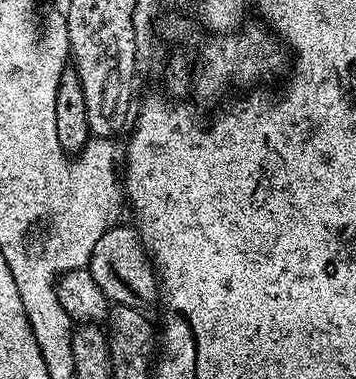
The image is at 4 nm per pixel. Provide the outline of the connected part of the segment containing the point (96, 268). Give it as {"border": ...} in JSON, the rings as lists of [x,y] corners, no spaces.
{"border":[[[122,226],[111,227],[96,243],[88,270],[100,285],[106,299],[113,304],[144,309],[153,298],[157,298],[157,276],[137,230],[131,226],[130,228]]]}

